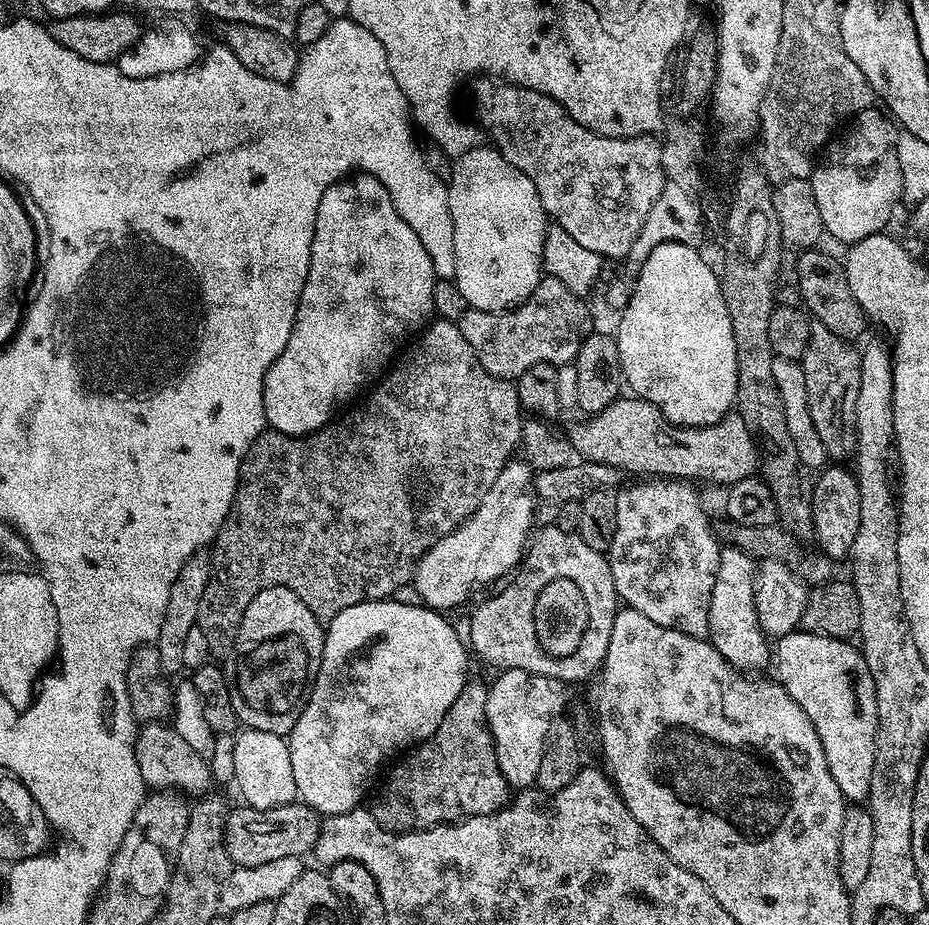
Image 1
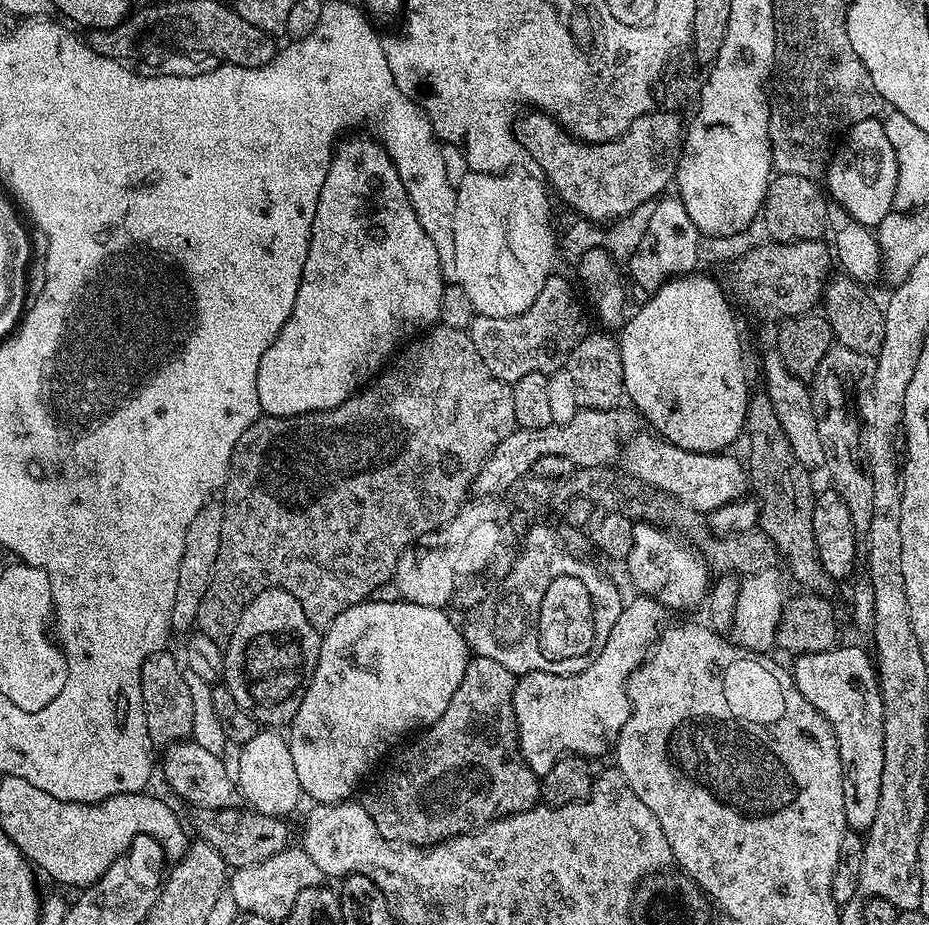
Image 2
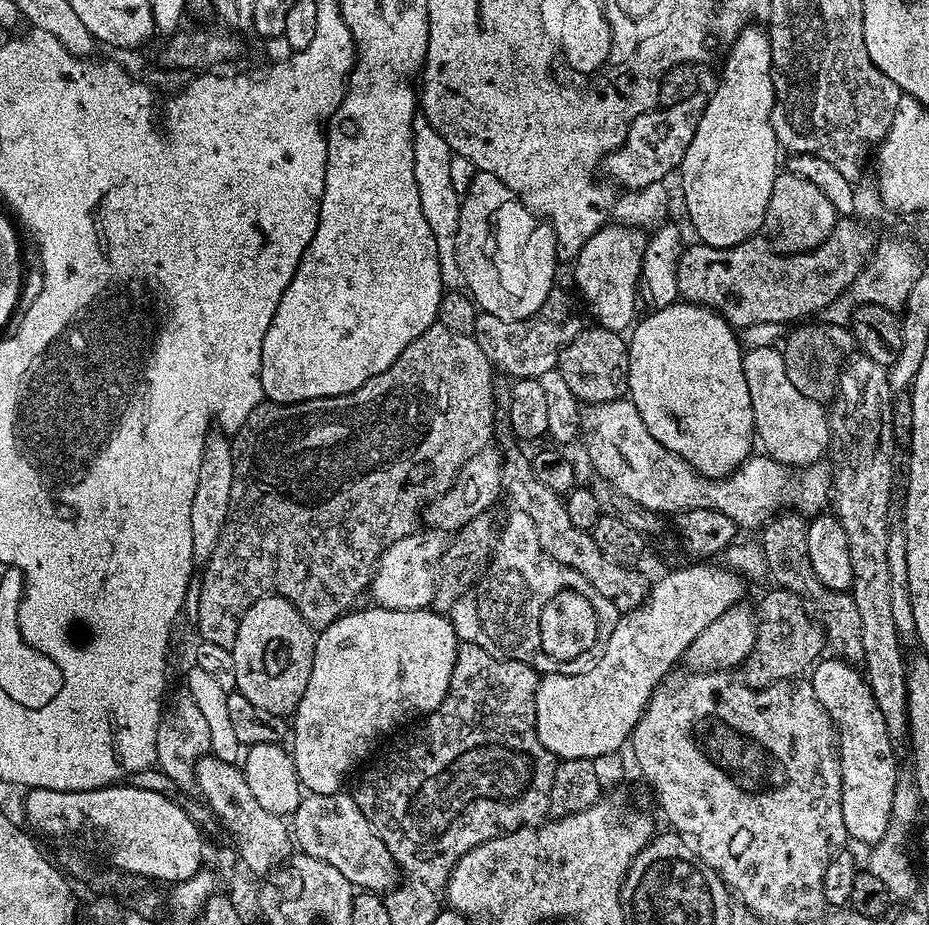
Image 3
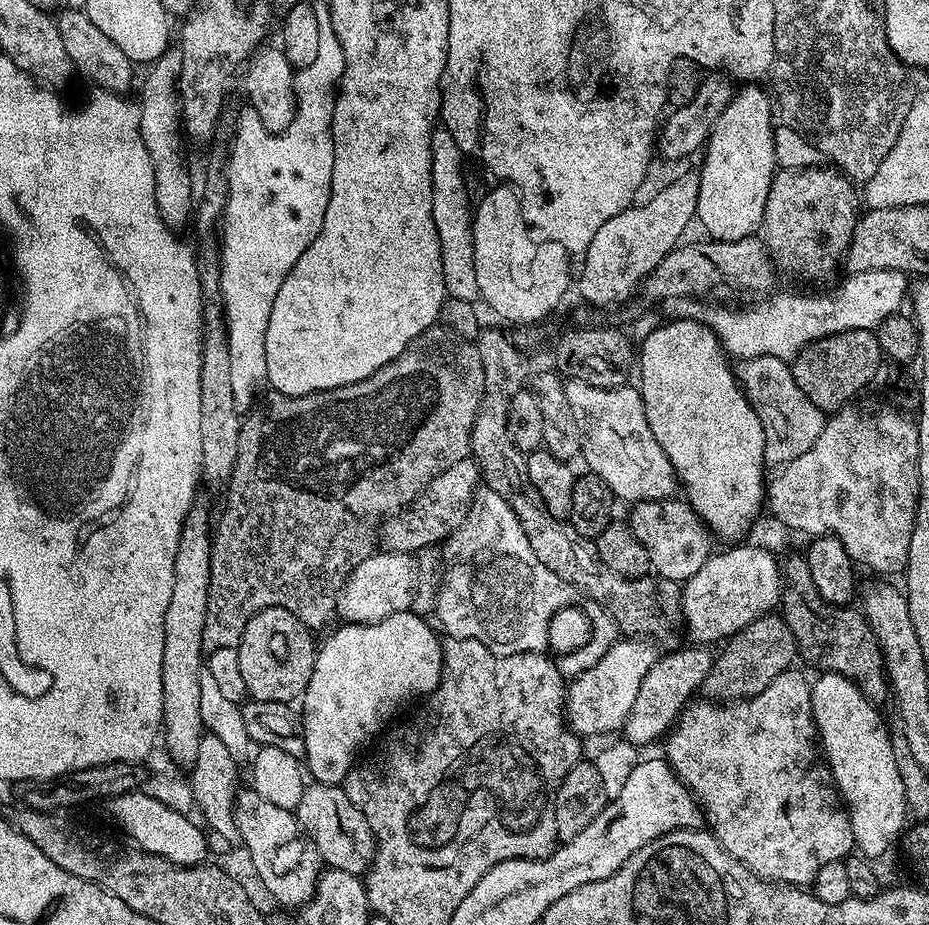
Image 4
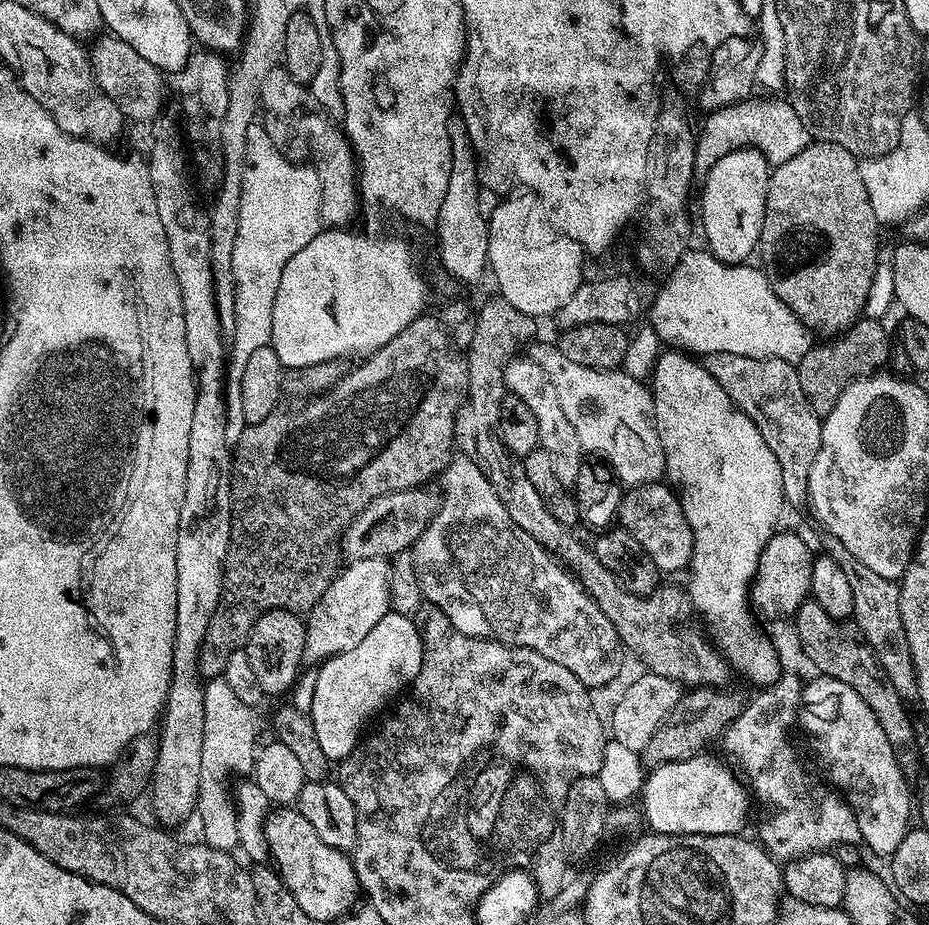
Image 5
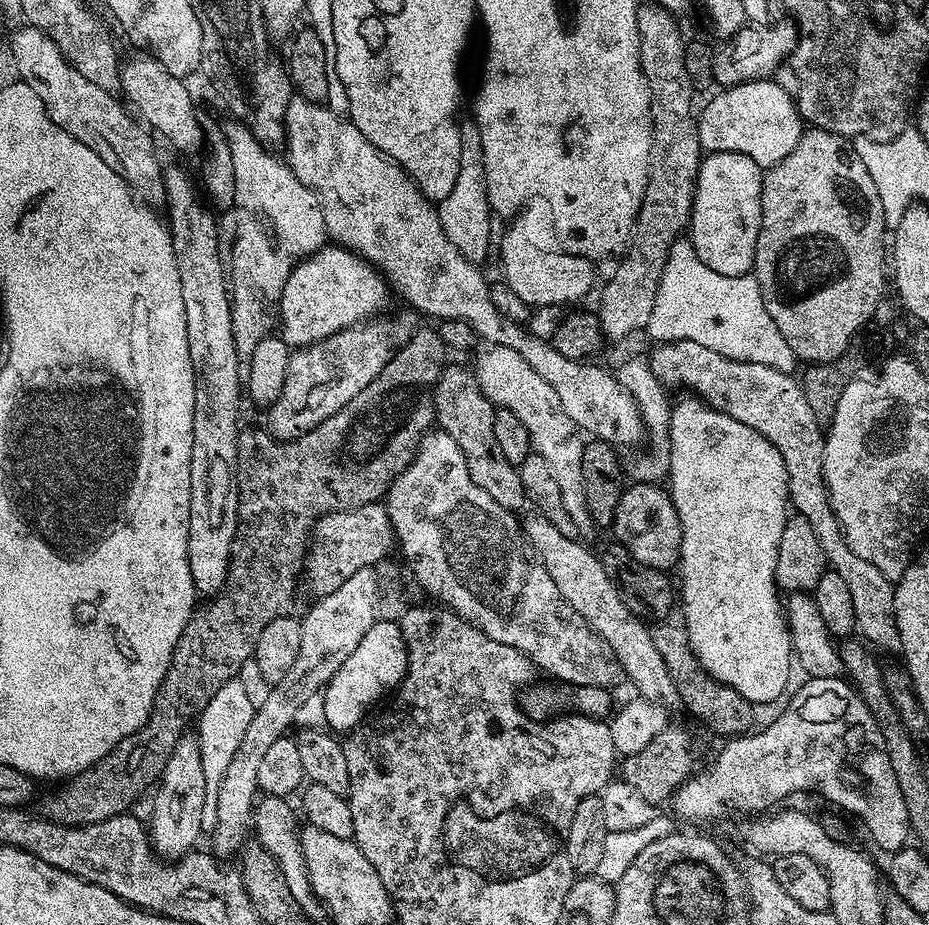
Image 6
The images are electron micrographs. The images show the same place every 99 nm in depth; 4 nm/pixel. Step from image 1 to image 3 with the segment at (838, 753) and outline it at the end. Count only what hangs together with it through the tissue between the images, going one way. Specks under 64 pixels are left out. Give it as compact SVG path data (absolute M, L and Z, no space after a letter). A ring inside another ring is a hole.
M824 658L811 669L810 679L818 702L830 714L836 726L840 745L840 769L842 770L842 818L853 841L871 846L878 843L890 822L894 806L896 752L894 741L886 730L886 718L878 710L878 702L870 690L868 681L859 667L839 658Z

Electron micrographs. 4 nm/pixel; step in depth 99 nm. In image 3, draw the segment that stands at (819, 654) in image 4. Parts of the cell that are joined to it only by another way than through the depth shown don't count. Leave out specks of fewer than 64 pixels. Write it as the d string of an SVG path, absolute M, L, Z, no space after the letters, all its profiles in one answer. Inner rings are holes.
M796 510L783 512L773 515L762 528L762 547L771 579L776 579L775 583L779 587L797 592L804 599L808 611L823 626L824 643L833 657L849 662L863 661L862 618L858 615L858 606L854 606L854 598L848 592L830 590L822 586L818 574L814 574L814 566L810 566L810 549L806 546L808 520Z

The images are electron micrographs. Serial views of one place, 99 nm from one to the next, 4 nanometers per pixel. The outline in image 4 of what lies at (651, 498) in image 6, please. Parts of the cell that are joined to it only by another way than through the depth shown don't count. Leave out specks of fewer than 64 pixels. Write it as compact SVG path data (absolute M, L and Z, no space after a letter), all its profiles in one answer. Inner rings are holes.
M687 499L642 500L633 503L631 508L630 527L634 530L638 542L646 546L646 554L650 554L651 571L663 580L689 580L691 576L698 574L698 570L702 570L708 557L713 555L713 533L708 531L708 525L688 505Z

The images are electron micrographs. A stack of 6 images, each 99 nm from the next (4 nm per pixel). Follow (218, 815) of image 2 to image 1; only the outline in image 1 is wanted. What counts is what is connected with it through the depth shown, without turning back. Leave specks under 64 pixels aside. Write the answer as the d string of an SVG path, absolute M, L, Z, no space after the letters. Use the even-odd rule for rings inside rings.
M293 802L286 806L268 808L263 812L247 806L233 807L224 822L224 845L228 857L237 868L263 866L278 858L291 856L307 857L318 842L321 815L303 802Z

